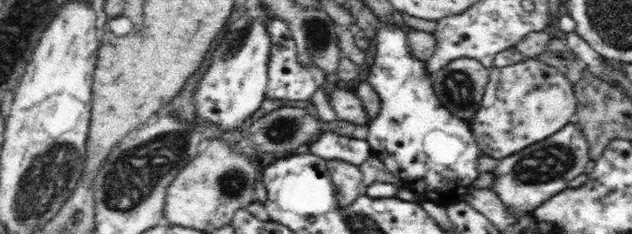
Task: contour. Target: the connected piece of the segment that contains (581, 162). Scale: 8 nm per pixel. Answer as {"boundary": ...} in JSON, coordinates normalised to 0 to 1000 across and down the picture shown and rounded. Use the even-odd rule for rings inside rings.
{"boundary":[[[900,526],[891,556],[873,573],[873,585],[797,675],[780,726],[785,769],[777,812],[802,897],[843,906],[870,838],[899,808],[899,782],[924,739],[934,684],[935,632],[922,547],[918,547],[916,530]]]}

